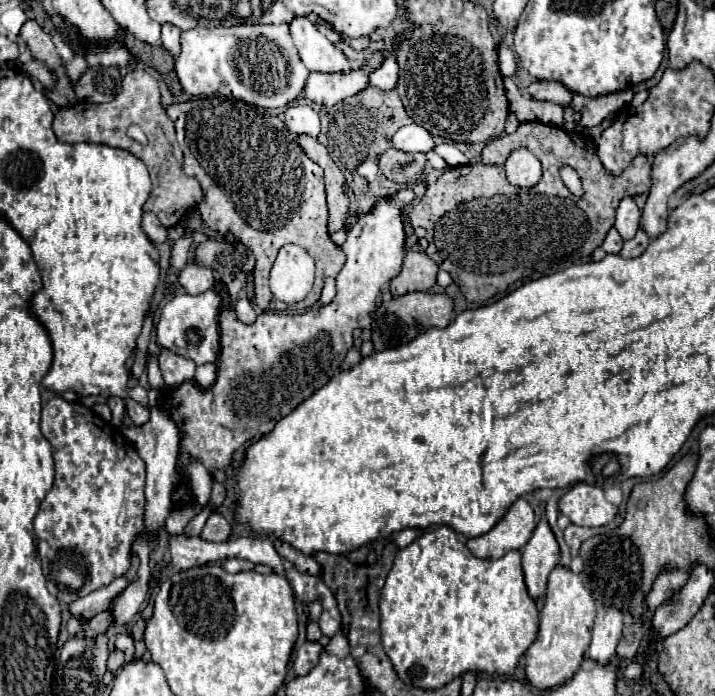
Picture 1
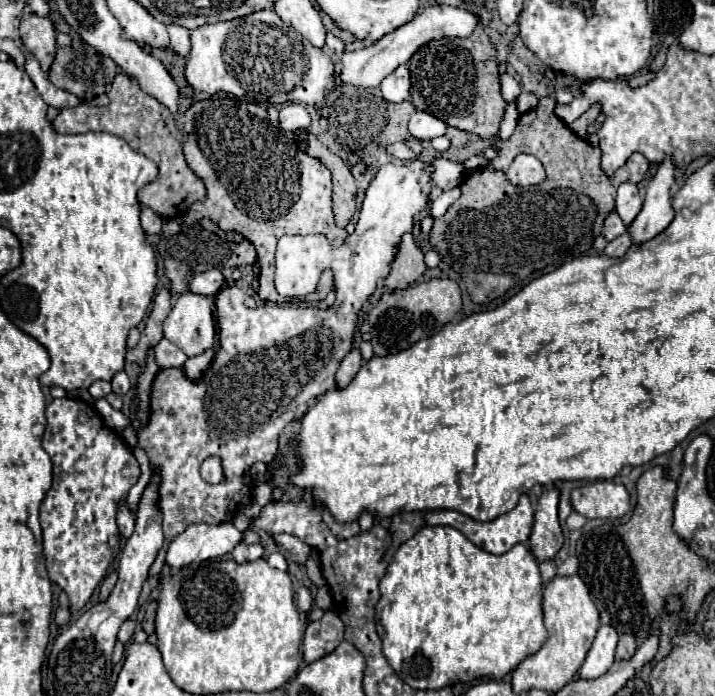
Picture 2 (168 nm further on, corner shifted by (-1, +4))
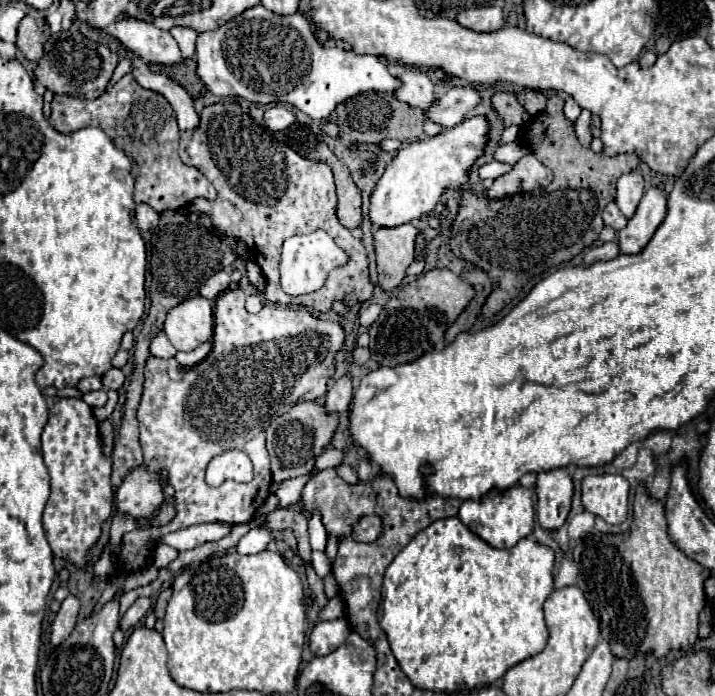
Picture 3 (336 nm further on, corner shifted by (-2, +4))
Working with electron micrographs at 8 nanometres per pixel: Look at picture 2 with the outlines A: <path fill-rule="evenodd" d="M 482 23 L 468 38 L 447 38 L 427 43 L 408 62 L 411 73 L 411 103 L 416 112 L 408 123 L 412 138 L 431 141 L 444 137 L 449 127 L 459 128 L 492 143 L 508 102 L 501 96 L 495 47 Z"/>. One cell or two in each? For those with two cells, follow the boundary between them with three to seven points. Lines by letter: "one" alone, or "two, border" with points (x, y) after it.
A: two, border (416, 110), (423, 109), (428, 111), (442, 119), (449, 126)

